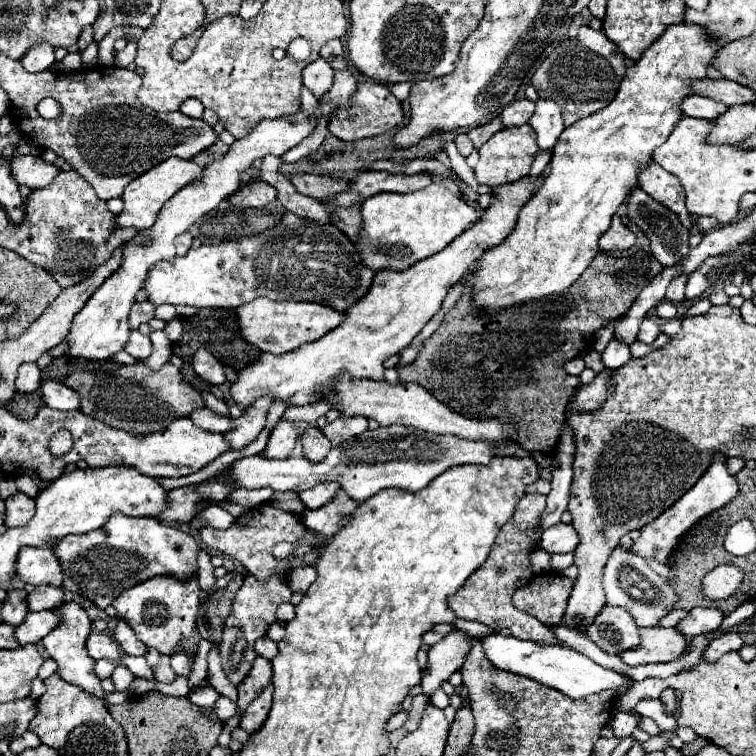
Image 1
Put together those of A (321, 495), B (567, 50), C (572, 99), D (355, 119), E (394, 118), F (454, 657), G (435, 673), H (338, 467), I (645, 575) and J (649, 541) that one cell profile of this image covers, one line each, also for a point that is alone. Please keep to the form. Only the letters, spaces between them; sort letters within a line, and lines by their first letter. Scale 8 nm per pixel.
A
B C
D E
F G
H
I
J

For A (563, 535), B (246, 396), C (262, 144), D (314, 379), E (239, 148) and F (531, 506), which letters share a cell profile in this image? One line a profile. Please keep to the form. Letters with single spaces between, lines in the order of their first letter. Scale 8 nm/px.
A
B D
C E
F

